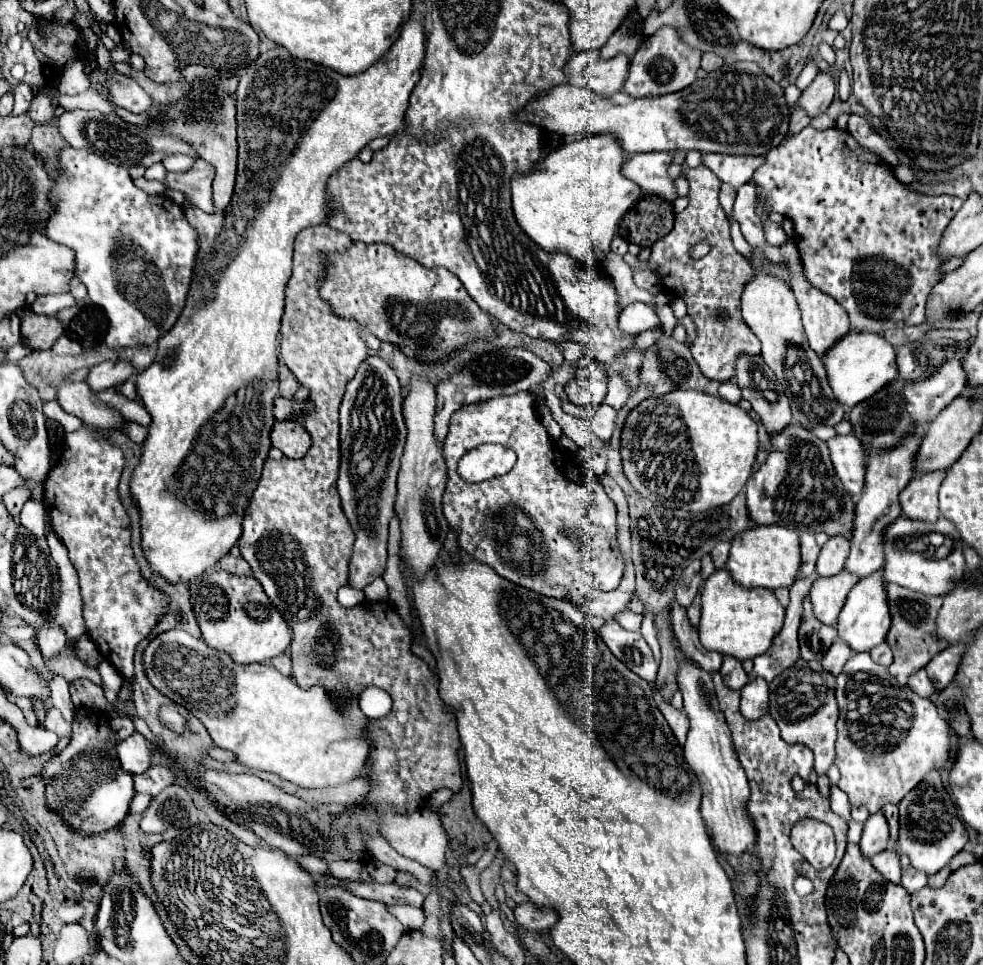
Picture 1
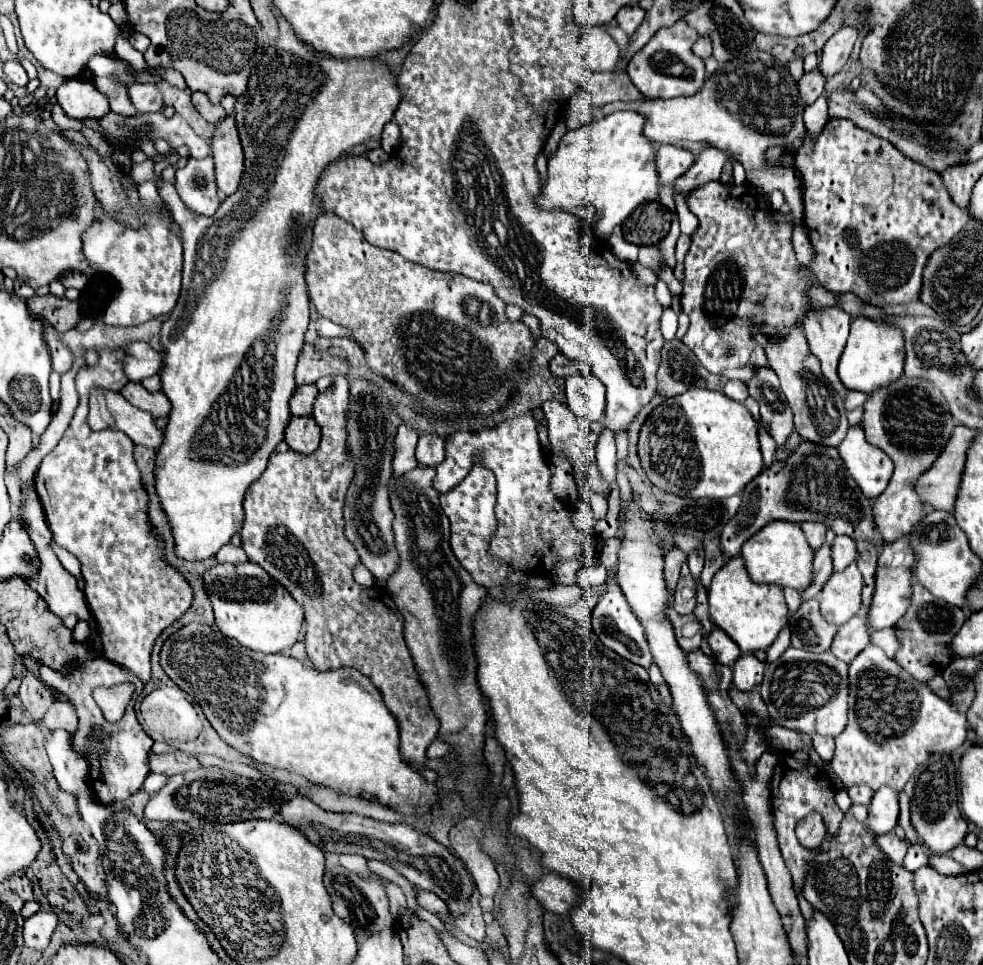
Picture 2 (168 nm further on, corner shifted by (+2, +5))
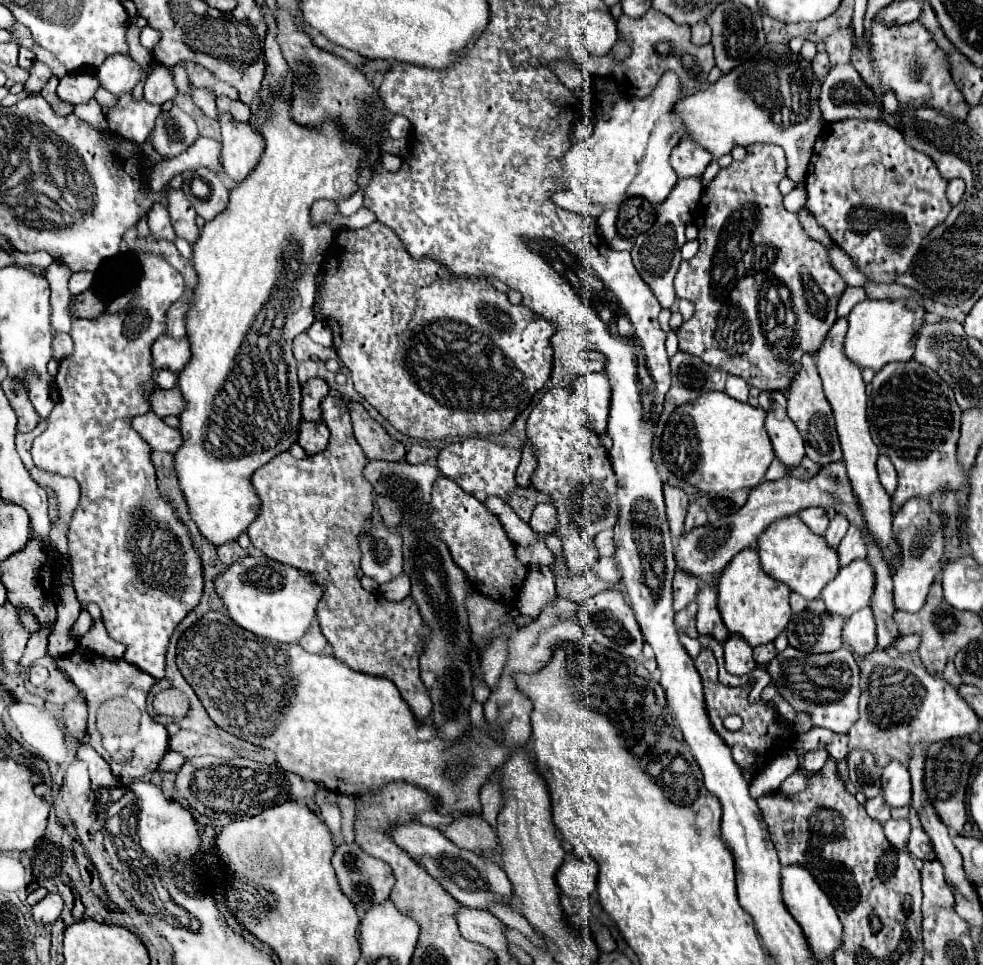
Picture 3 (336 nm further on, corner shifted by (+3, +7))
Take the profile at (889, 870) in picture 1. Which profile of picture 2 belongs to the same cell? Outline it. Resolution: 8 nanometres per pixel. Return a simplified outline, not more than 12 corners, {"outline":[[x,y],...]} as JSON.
{"outline":[[893,832],[881,834],[875,842],[895,862],[903,864],[909,844]]}

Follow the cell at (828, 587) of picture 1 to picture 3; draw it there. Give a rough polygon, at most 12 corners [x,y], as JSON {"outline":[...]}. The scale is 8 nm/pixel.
{"outline":[[854,560],[824,588],[830,612],[844,618],[870,606],[874,568]]}

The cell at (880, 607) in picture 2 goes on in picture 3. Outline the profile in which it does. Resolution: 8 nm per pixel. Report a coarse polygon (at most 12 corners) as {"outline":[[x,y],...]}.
{"outline":[[930,500],[894,514],[902,562],[894,604],[918,612],[944,564],[944,526]]}

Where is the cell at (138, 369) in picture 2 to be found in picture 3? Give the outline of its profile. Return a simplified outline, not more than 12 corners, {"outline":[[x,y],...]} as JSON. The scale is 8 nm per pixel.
{"outline":[[160,336],[154,368],[180,372],[192,358],[190,342]]}

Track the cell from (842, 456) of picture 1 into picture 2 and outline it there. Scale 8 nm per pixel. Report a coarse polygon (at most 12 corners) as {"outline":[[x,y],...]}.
{"outline":[[861,426],[837,450],[867,498],[885,490],[893,462]]}

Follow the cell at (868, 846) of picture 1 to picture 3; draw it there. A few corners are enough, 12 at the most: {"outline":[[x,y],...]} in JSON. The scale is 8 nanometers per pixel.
{"outline":[[906,764],[884,768],[882,794],[892,808],[910,804]]}

